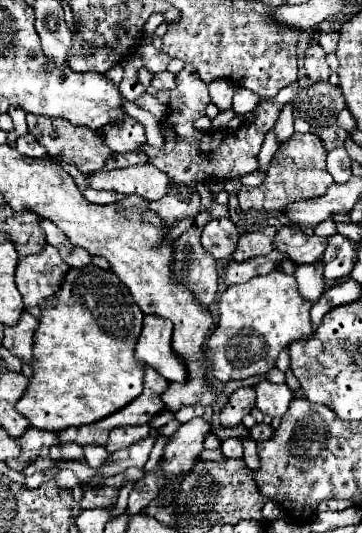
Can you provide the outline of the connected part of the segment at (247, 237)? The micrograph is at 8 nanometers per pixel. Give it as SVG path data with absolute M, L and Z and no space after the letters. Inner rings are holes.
M262 227L254 233L248 233L248 231L242 233L238 249L234 251L232 257L236 261L246 261L246 259L252 259L258 255L268 255L274 249L274 245L272 245L274 235L276 235L274 227Z

